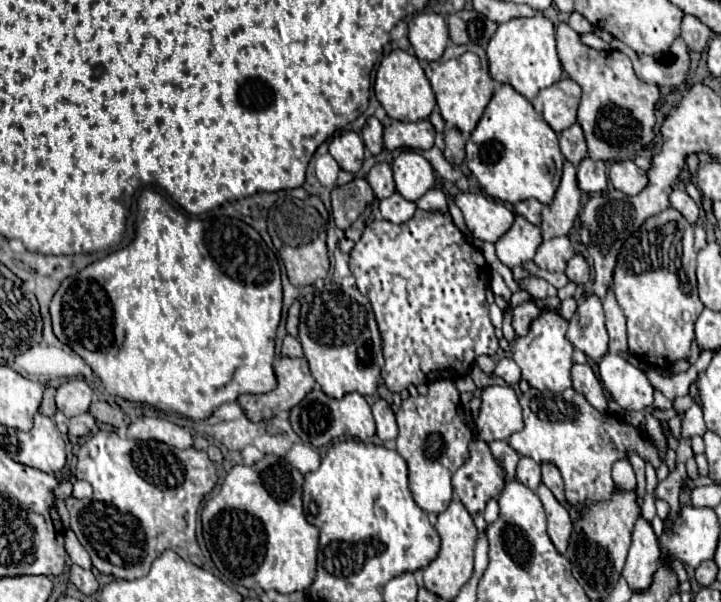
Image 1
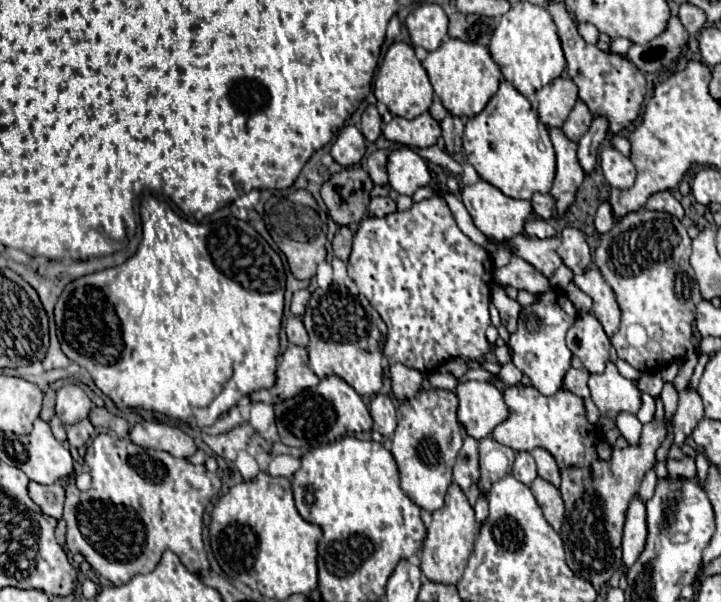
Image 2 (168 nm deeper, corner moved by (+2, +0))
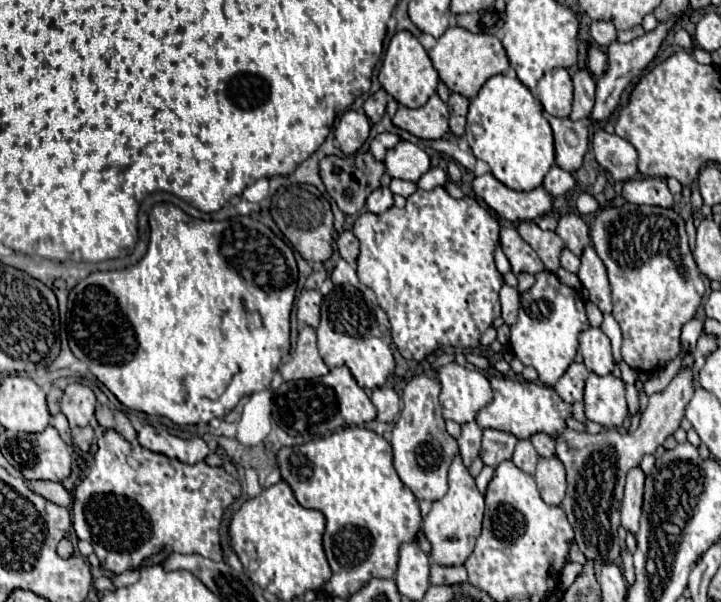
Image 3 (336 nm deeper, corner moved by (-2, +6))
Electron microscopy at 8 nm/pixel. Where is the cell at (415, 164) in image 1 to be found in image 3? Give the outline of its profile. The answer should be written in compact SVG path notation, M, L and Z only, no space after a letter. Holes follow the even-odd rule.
M400 140L392 150L388 150L384 164L392 178L416 182L430 168L430 158L416 144Z

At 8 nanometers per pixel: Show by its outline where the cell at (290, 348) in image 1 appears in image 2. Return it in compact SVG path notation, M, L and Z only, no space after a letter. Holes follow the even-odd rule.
M296 316L288 318L286 336L288 336L290 344L296 344L296 346L306 346L308 344L308 334L306 334L306 330L302 326L302 320L296 318Z

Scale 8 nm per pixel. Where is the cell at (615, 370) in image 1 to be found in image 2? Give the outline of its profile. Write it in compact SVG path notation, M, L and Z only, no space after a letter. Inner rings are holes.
M610 360L606 362L606 370L602 374L590 374L588 388L604 418L616 418L618 412L636 414L642 406L642 392L636 382L624 378Z

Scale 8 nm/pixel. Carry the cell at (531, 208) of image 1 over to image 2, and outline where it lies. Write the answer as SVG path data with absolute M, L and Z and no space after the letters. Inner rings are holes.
M534 194L530 202L532 202L534 212L536 212L540 218L548 220L548 218L552 216L552 210L554 210L554 198L552 198L550 194Z

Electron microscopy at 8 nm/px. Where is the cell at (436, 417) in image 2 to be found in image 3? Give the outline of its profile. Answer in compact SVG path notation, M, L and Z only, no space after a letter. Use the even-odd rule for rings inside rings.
M414 376L402 394L402 412L392 430L392 462L400 480L418 500L440 500L448 490L448 466L458 454L456 440L446 432L438 404L440 384L428 376Z

